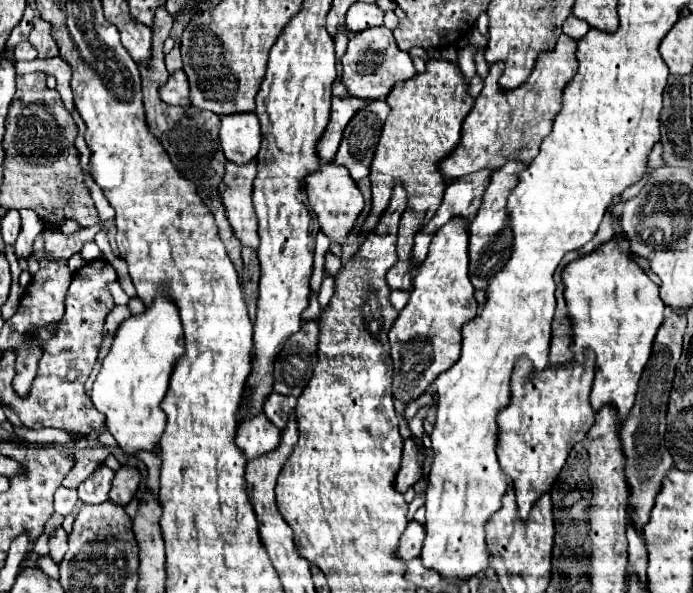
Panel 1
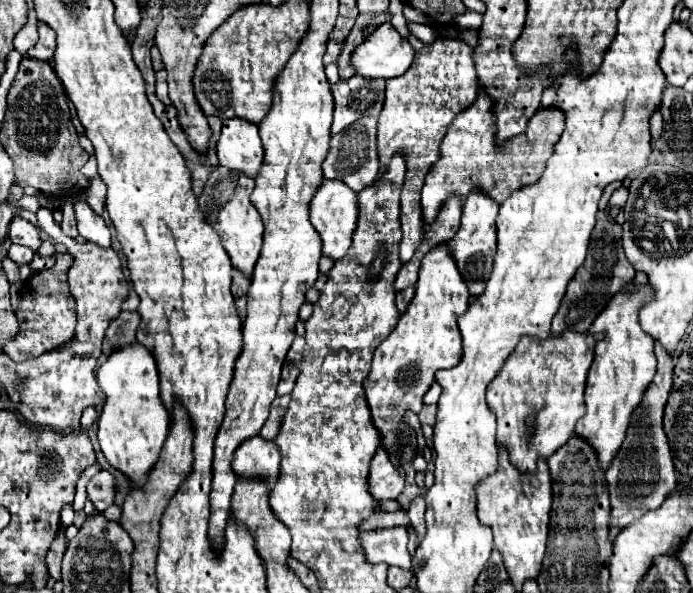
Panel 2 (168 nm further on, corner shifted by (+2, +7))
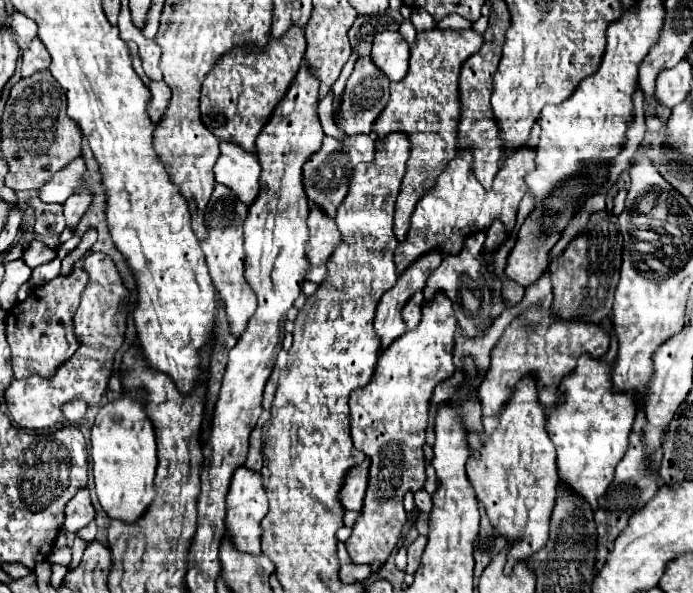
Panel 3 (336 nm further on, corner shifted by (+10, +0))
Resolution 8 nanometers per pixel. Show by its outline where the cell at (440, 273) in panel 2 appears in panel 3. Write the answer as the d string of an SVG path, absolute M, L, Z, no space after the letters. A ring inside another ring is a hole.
M440 291L438 295L434 295L432 301L426 301L422 305L422 319L418 327L394 339L390 347L386 347L380 353L380 359L376 363L376 369L370 381L364 387L352 391L350 395L350 425L352 425L354 447L362 451L364 455L368 455L372 461L364 507L352 527L352 535L346 541L346 549L354 563L372 563L372 561L384 563L390 557L390 551L396 547L402 535L402 525L408 519L402 505L402 497L406 491L414 493L424 487L426 473L424 473L422 445L426 441L424 431L428 425L428 403L430 403L434 387L440 381L446 381L448 377L452 377L456 371L456 365L452 361L454 327L456 327L456 317L452 311L452 301Z

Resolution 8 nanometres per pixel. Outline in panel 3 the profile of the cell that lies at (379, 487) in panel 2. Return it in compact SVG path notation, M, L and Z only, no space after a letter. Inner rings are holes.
M364 459L362 465L352 467L350 475L346 475L346 483L342 487L342 505L350 511L362 509L366 483L368 483L368 471L370 471L370 459Z

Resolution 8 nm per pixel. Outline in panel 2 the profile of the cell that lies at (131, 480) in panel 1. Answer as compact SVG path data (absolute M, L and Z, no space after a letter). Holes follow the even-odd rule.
M98 472L86 486L88 500L94 504L96 512L106 510L114 502L114 476L112 472Z

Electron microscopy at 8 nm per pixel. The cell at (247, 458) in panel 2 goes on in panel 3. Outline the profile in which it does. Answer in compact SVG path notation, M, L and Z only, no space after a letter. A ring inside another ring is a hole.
M238 467L234 471L228 495L226 495L226 527L228 533L232 535L232 541L240 551L246 553L260 553L260 521L264 519L268 511L268 497L266 497L266 487L264 487L264 477L260 471L248 469L248 467Z

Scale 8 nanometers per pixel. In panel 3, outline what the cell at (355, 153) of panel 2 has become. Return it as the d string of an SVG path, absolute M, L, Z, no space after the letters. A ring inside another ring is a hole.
M360 133L360 135L346 135L344 139L324 137L322 149L318 153L314 153L306 161L306 167L304 167L304 187L306 187L308 199L318 203L326 211L326 215L334 217L338 205L346 197L354 163L374 161L374 145L376 145L376 141L374 141L374 137L370 133L368 135L364 135L364 133Z

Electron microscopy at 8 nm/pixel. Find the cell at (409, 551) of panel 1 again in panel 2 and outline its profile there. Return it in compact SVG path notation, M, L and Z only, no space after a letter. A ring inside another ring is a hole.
M404 526L362 532L362 550L370 564L388 564L398 568L412 568L408 554L408 530Z

